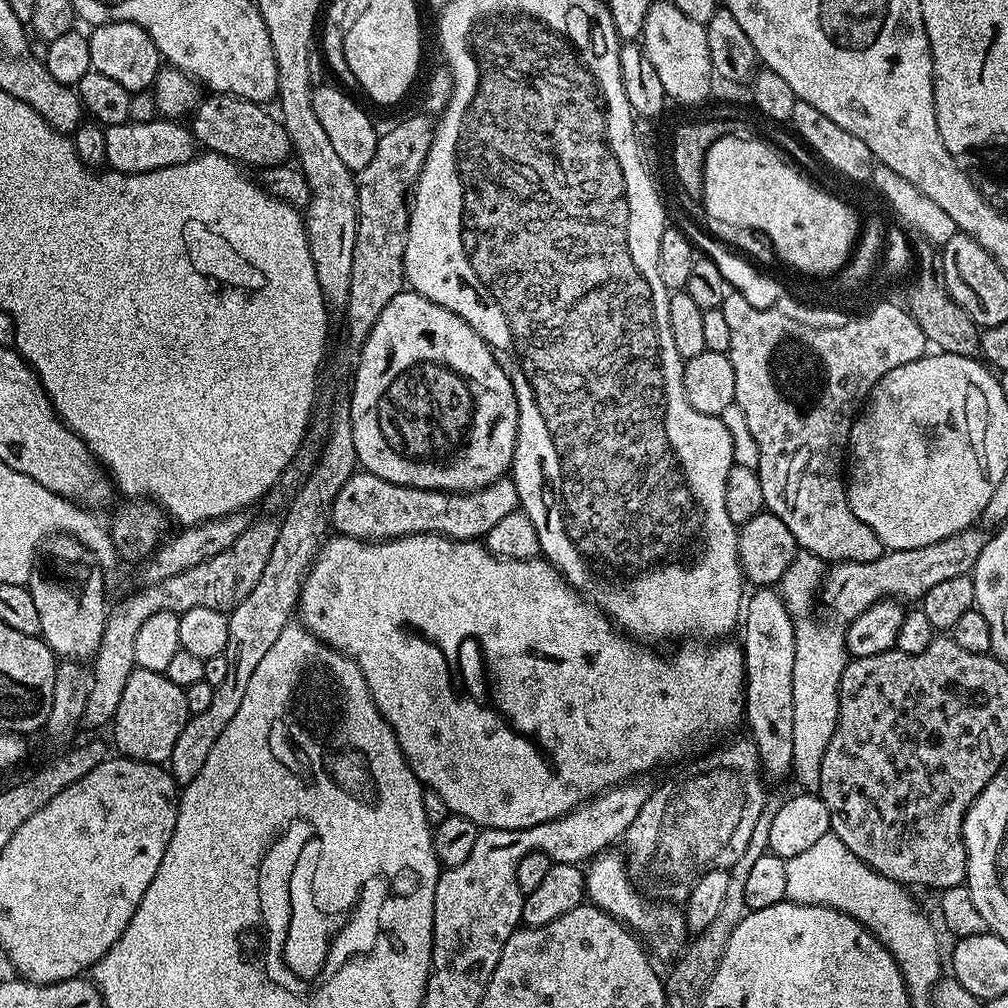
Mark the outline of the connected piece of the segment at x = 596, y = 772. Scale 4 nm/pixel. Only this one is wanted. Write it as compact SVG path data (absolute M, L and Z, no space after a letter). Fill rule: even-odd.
M414 534L395 536L393 540L370 541L329 535L300 586L298 620L320 639L321 644L329 644L356 662L378 710L394 730L410 770L425 789L439 794L449 813L470 818L470 822L481 829L518 830L565 816L597 792L648 774L651 768L682 755L684 747L694 743L699 736L728 732L744 720L744 650L739 643L688 642L680 646L685 648L678 649L676 656L667 660L651 652L648 649L651 647L617 631L613 621L595 604L585 600L547 560L504 560L475 540Z

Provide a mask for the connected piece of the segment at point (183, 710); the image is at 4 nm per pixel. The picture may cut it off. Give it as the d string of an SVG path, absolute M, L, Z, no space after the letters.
M136 667L130 678L126 678L122 702L118 702L116 717L110 725L116 748L120 751L117 753L129 760L167 765L172 757L174 742L178 742L178 734L182 734L182 726L186 726L189 715L183 688L174 686L174 682L170 682L163 672Z

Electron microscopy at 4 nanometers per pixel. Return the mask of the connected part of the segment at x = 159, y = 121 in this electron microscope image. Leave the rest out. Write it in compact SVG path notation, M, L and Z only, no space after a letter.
M157 118L148 122L110 124L104 128L106 134L107 167L113 172L149 172L162 170L166 166L178 166L190 162L198 155L198 143L191 127L172 118Z

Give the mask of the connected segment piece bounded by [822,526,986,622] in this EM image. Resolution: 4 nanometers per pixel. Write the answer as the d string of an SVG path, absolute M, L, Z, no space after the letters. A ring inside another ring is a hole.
M973 526L950 538L942 538L942 542L930 542L930 546L918 546L914 550L888 550L883 556L874 558L874 562L832 564L822 581L822 604L824 600L825 606L837 616L837 621L847 622L858 618L858 614L870 610L870 606L879 604L881 600L903 598L905 601L923 601L925 594L938 586L938 582L971 573L986 539L985 533L979 530Z

